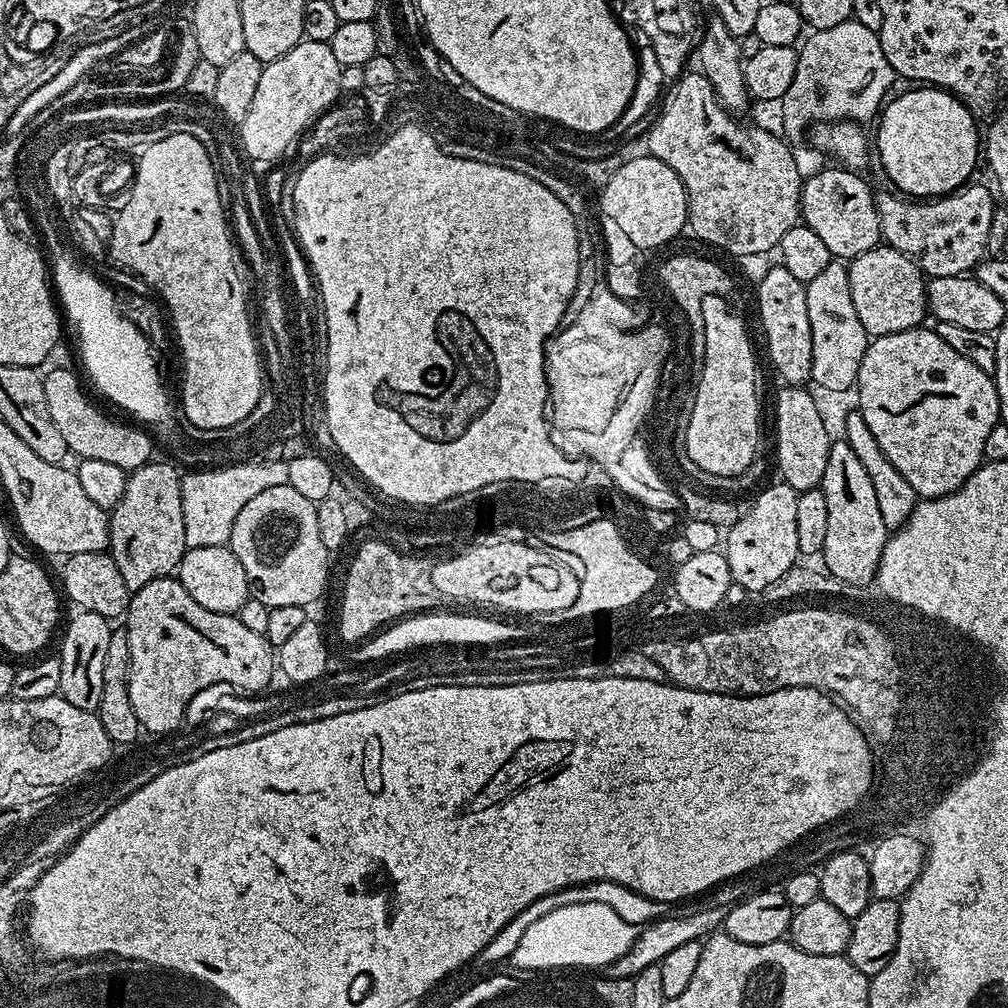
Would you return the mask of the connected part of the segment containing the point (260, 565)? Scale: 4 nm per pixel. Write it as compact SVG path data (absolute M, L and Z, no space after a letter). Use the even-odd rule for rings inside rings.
M287 483L280 488L278 486L270 486L270 490L262 490L262 494L257 494L255 498L250 498L250 502L246 502L246 506L242 506L242 511L240 511L238 518L234 522L230 541L232 553L236 555L238 562L242 562L242 570L246 570L249 581L254 585L255 595L269 610L278 606L311 606L323 594L324 587L328 584L328 557L330 557L330 551L323 545L322 536L319 534L316 510L317 505L313 501L302 498L302 494L298 494L298 490L294 490Z

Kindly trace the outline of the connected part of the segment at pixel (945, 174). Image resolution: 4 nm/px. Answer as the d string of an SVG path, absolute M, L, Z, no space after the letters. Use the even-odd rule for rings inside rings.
M916 86L913 92L904 92L901 96L893 95L891 99L883 105L882 111L879 113L878 121L880 120L880 129L876 132L876 140L874 136L874 148L880 151L880 164L884 167L884 172L901 188L901 193L907 194L912 198L939 198L947 196L967 185L969 183L972 171L976 168L976 155L981 155L982 152L982 136L976 133L976 124L978 124L977 117L973 116L963 100L959 96L953 96L951 92L946 92L942 88L933 88L931 86Z

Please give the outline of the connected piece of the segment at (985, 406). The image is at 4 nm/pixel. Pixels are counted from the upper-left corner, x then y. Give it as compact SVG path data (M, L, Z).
M928 326L875 337L869 343L866 354L862 358L862 366L858 366L858 378L855 387L860 388L858 411L862 414L866 426L870 428L870 434L874 434L874 442L878 442L882 454L892 463L894 470L898 470L898 474L914 488L917 497L920 498L941 498L950 495L951 492L957 492L980 467L985 459L986 438L990 438L990 434L996 429L997 424L1001 423L1000 399L996 393L995 379L989 373L978 370L978 366L974 366L974 362L962 358L962 354L958 354L958 350L954 350L954 346L947 344L935 330L931 327L928 328Z

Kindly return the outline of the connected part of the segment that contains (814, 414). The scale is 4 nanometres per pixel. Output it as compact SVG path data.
M781 387L776 396L776 464L780 467L783 483L788 484L796 493L817 487L826 470L826 458L830 447L830 435L824 420L820 417L820 408L810 393L803 387Z

